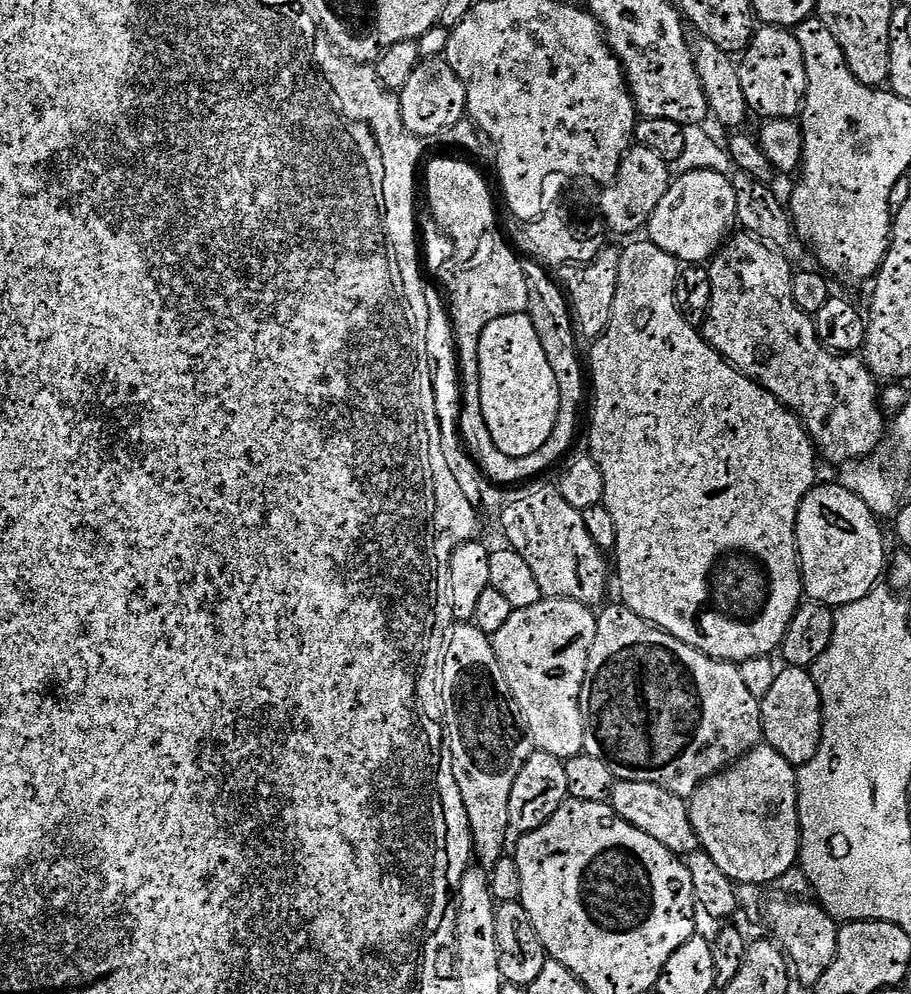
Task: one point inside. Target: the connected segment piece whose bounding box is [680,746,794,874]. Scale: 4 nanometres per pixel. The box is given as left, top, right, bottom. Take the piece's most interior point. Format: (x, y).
(728, 812)

